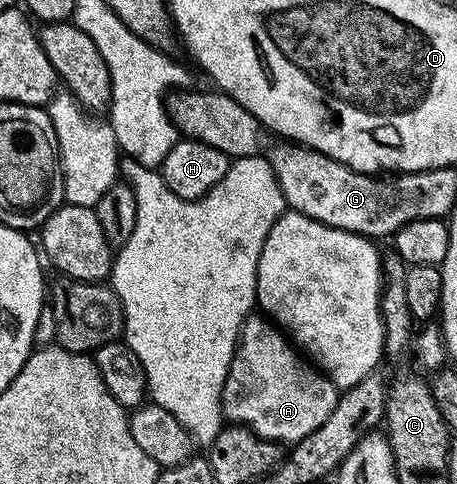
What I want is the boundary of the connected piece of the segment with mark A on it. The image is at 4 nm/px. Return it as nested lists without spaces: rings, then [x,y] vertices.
[[[252,313],[242,322],[222,390],[222,413],[231,424],[244,426],[262,439],[271,439],[273,443],[293,445],[328,421],[328,413],[332,413],[339,394],[339,388],[333,381],[307,362],[296,350],[295,344],[269,318]]]

